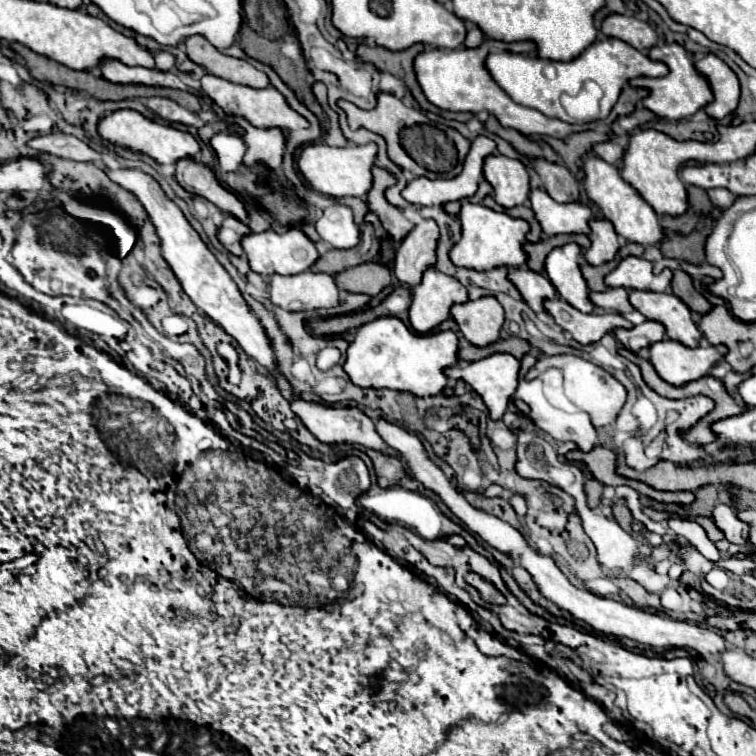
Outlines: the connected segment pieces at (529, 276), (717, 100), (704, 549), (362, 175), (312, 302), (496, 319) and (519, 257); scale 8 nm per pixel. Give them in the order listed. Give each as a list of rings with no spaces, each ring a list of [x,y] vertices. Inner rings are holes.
[[[514,268],[508,272],[508,280],[518,288],[518,292],[522,294],[524,302],[534,310],[534,312],[542,312],[544,310],[544,300],[546,298],[554,298],[556,296],[556,288],[550,284],[548,278],[544,278],[538,272],[532,272],[528,268]]]
[[[706,54],[702,60],[698,60],[696,70],[710,82],[714,94],[714,100],[704,108],[706,114],[714,120],[722,120],[724,116],[732,114],[740,98],[740,84],[736,74],[714,54]]]
[[[670,518],[670,520],[668,520],[668,528],[670,528],[674,534],[686,538],[686,542],[692,544],[692,546],[694,546],[702,556],[706,556],[708,560],[712,560],[712,562],[722,560],[720,550],[718,550],[718,548],[714,546],[714,542],[706,536],[706,532],[704,532],[704,528],[702,528],[700,524],[692,522],[692,520],[684,520],[684,518]]]
[[[312,142],[302,148],[302,152],[298,156],[298,168],[316,192],[322,192],[332,198],[342,198],[342,196],[364,198],[372,186],[370,168],[372,168],[374,160],[376,160],[374,144],[364,144],[364,146],[348,144],[342,148],[334,148],[334,146],[328,146],[326,142]]]
[[[308,270],[294,276],[270,276],[270,300],[284,310],[306,312],[336,306],[340,294],[330,274]]]
[[[494,296],[454,304],[450,308],[450,314],[456,320],[464,338],[474,346],[488,346],[490,342],[496,342],[500,338],[504,310]]]
[[[462,202],[460,210],[462,238],[450,248],[450,260],[456,266],[472,270],[490,270],[496,266],[524,266],[526,254],[522,252],[524,236],[530,230],[530,224],[520,218],[510,218],[506,212],[494,212],[482,204]]]

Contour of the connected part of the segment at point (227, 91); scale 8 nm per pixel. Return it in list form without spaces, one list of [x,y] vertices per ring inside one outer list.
[[[206,74],[200,80],[200,84],[202,84],[202,92],[208,94],[228,116],[242,116],[250,124],[260,126],[260,128],[282,128],[282,130],[308,128],[308,122],[286,104],[284,96],[274,86],[268,86],[264,90],[256,90],[256,88],[250,88],[250,86],[244,86],[244,84],[228,82],[228,80],[212,76],[212,74]]]

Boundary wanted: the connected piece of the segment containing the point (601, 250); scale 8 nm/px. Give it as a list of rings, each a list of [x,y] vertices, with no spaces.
[[[590,220],[590,242],[592,246],[586,250],[584,258],[592,266],[600,266],[604,262],[610,262],[620,244],[618,244],[618,234],[614,232],[612,224],[608,220]]]

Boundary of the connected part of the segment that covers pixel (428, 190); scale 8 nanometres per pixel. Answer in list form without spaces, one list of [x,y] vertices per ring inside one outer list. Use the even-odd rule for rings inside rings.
[[[478,136],[472,142],[472,148],[466,156],[464,170],[452,180],[430,180],[430,178],[414,178],[404,190],[402,196],[410,204],[416,206],[438,206],[452,200],[462,200],[474,196],[478,182],[482,178],[484,158],[494,154],[496,142],[488,136]]]

